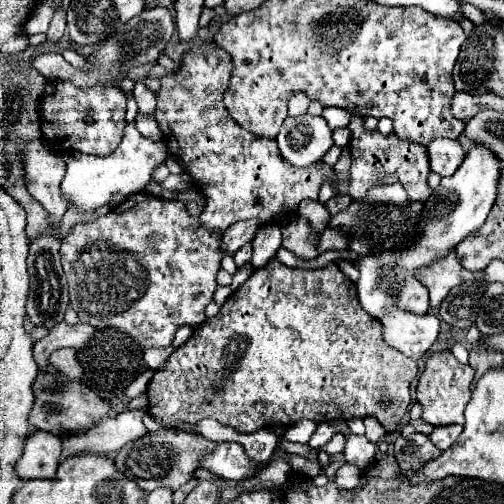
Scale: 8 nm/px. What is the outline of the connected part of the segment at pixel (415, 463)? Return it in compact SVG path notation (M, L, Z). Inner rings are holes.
M411 434L409 438L399 436L395 440L395 458L401 466L401 472L417 472L423 470L427 462L437 458L441 454L439 448L433 446L433 442L425 434Z

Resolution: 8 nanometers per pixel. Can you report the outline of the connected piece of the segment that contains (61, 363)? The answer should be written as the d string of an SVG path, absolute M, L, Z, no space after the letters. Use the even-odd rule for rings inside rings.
M59 348L51 354L51 366L55 366L61 374L65 374L71 380L83 378L83 366L77 360L75 348Z

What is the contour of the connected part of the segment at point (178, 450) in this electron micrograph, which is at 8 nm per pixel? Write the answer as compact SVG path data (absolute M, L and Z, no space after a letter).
M167 430L167 432L159 432L157 440L143 438L143 440L137 440L133 444L127 444L117 454L115 464L117 464L119 472L123 472L129 480L133 480L145 492L151 492L151 490L161 488L161 486L177 490L193 476L193 472L199 468L201 454L211 446L213 444L207 438L203 438L201 434Z

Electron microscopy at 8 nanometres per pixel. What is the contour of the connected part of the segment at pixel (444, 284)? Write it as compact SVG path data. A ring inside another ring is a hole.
M451 252L445 260L439 260L423 270L419 270L417 278L427 286L431 308L439 308L439 304L445 300L447 290L467 282L467 280L483 280L483 272L469 272L465 270L455 252Z

